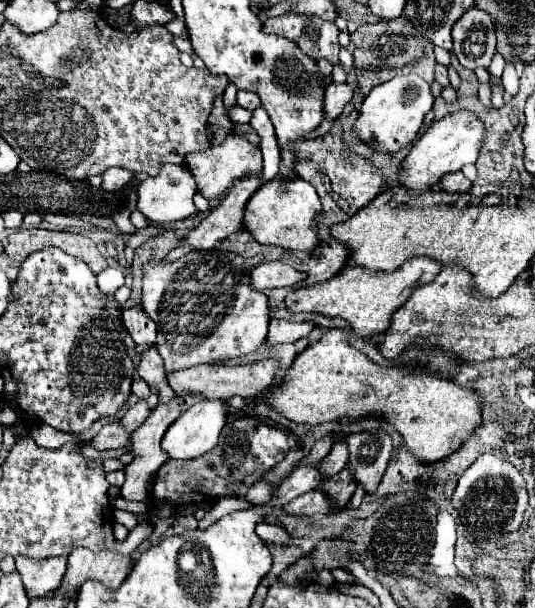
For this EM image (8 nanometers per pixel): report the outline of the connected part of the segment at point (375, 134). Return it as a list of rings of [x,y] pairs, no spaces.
[[[417,74],[395,76],[385,84],[375,86],[361,104],[359,118],[353,124],[353,134],[371,148],[377,148],[383,154],[395,156],[401,148],[411,144],[417,138],[417,132],[423,124],[425,114],[433,108],[431,86]]]

